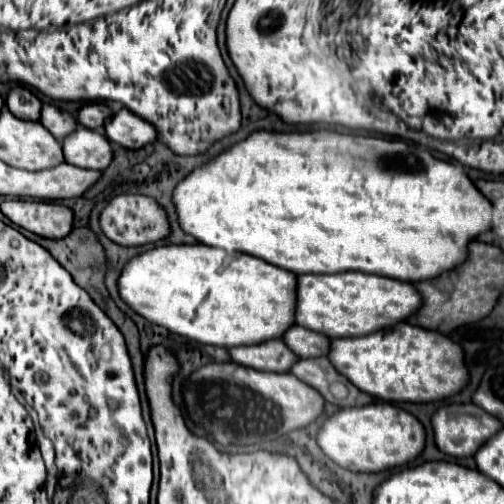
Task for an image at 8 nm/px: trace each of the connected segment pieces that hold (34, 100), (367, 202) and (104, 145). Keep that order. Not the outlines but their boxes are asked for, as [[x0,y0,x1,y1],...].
[[5,86,41,120],[171,130,493,282],[61,126,113,170]]

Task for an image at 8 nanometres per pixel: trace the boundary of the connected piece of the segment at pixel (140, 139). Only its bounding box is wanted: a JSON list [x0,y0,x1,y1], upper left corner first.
[103,108,155,148]

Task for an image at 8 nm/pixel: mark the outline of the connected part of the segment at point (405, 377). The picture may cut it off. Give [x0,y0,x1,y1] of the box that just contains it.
[329,322,469,402]

